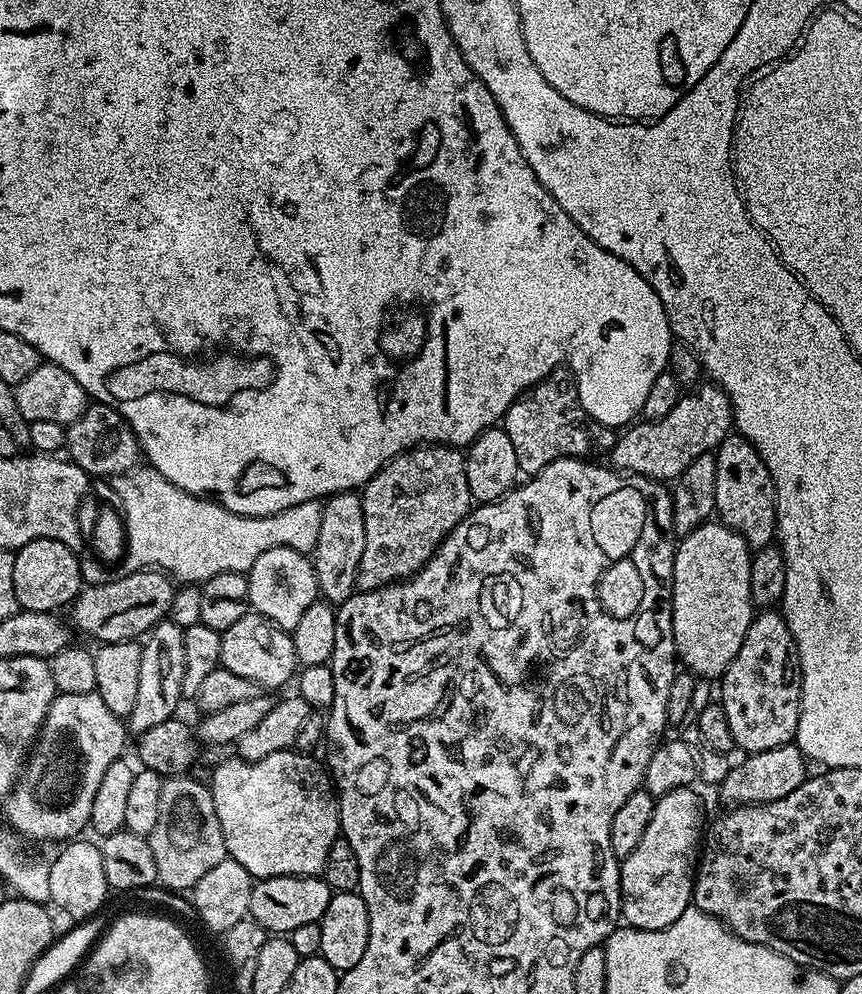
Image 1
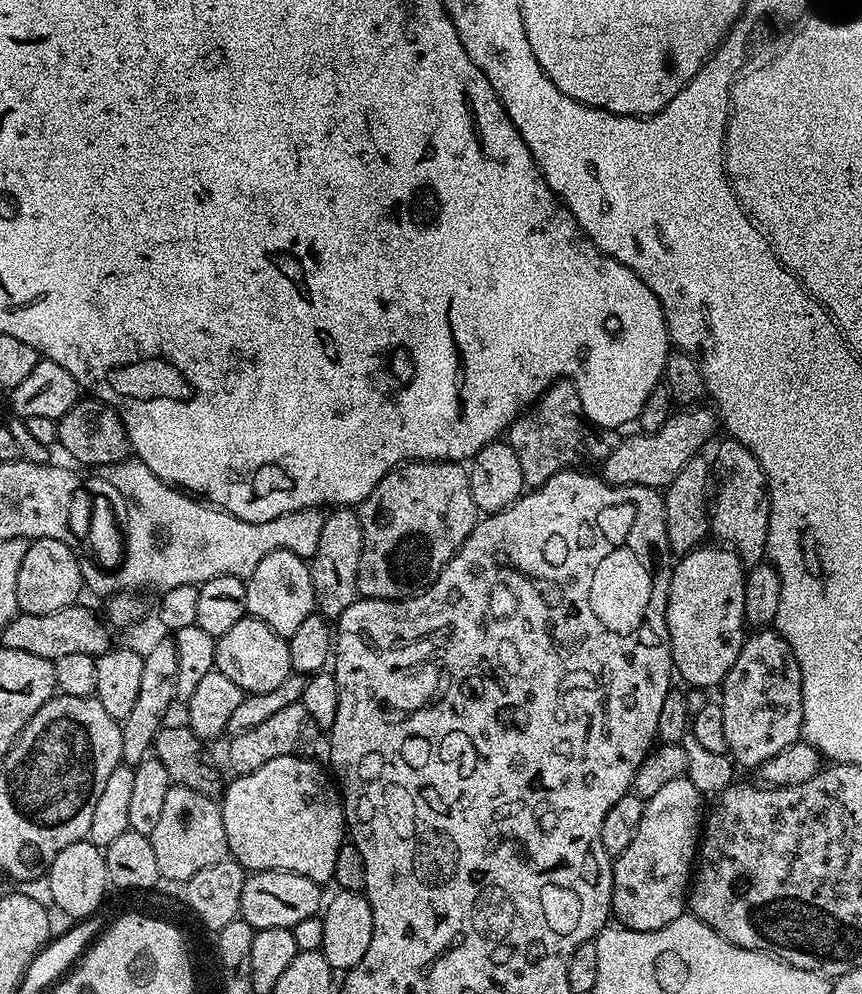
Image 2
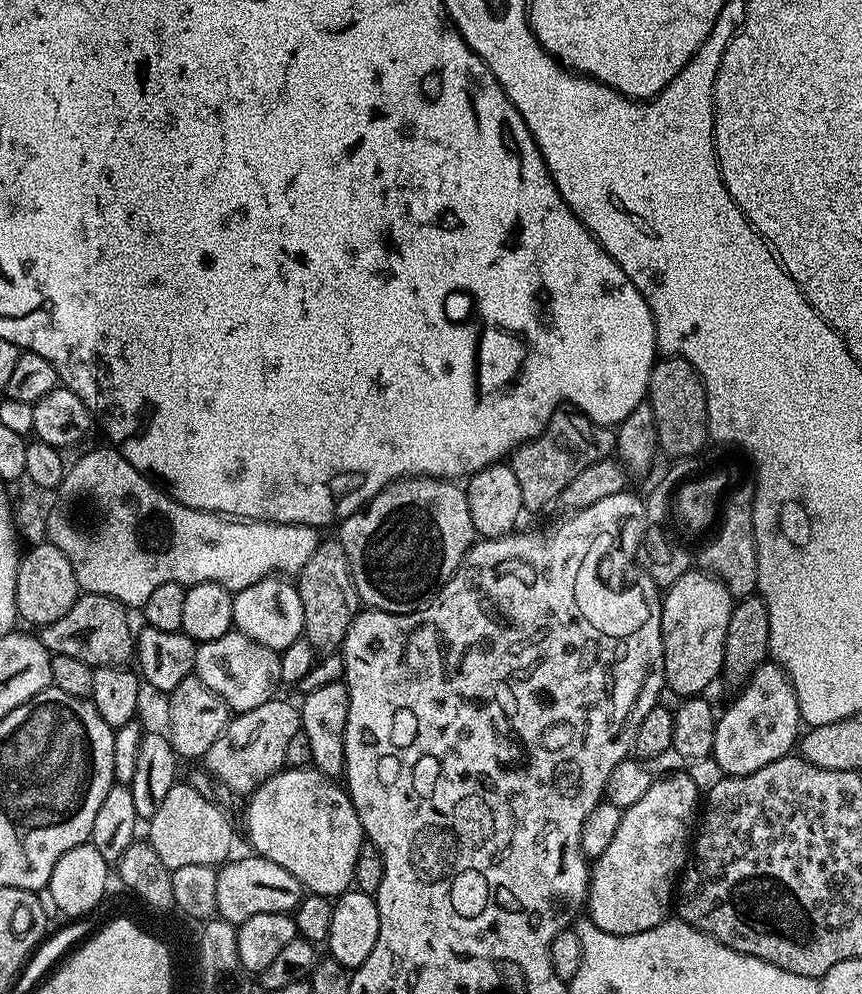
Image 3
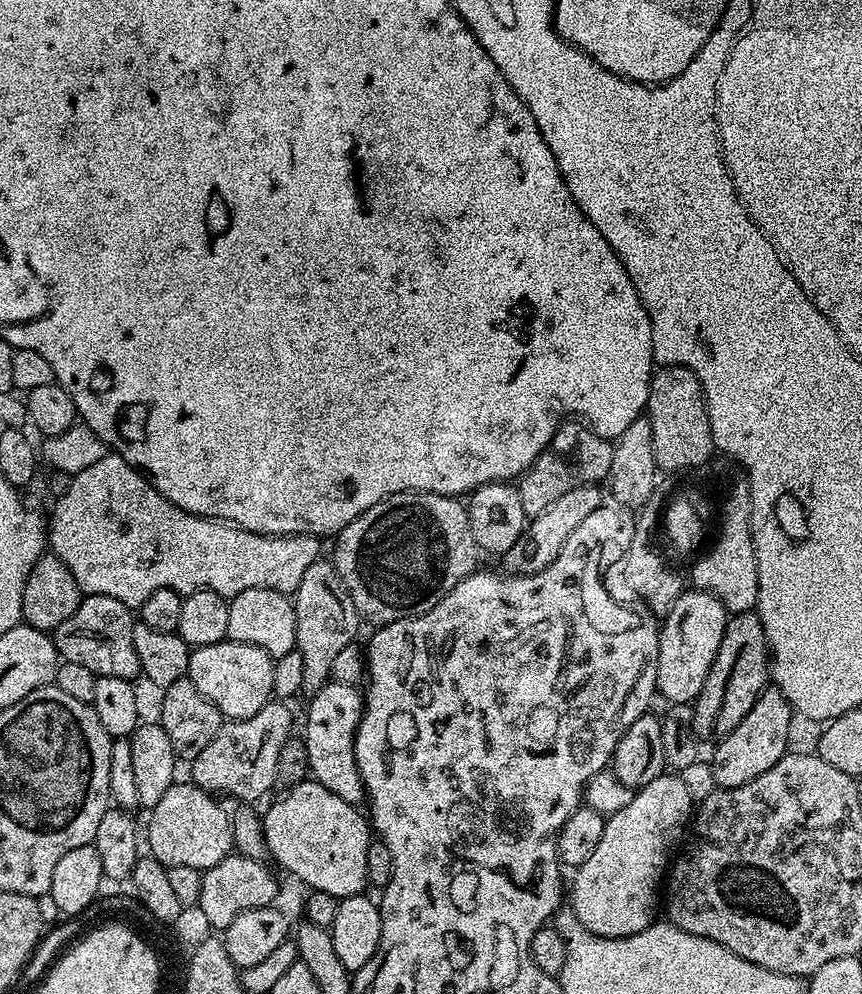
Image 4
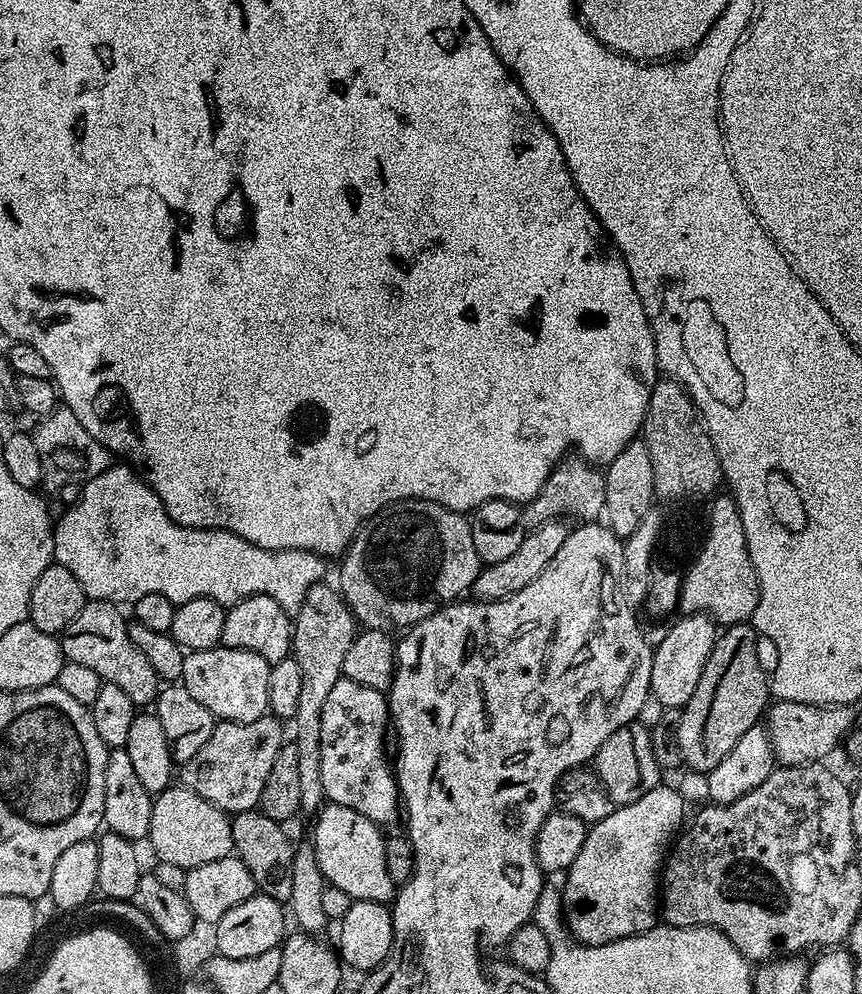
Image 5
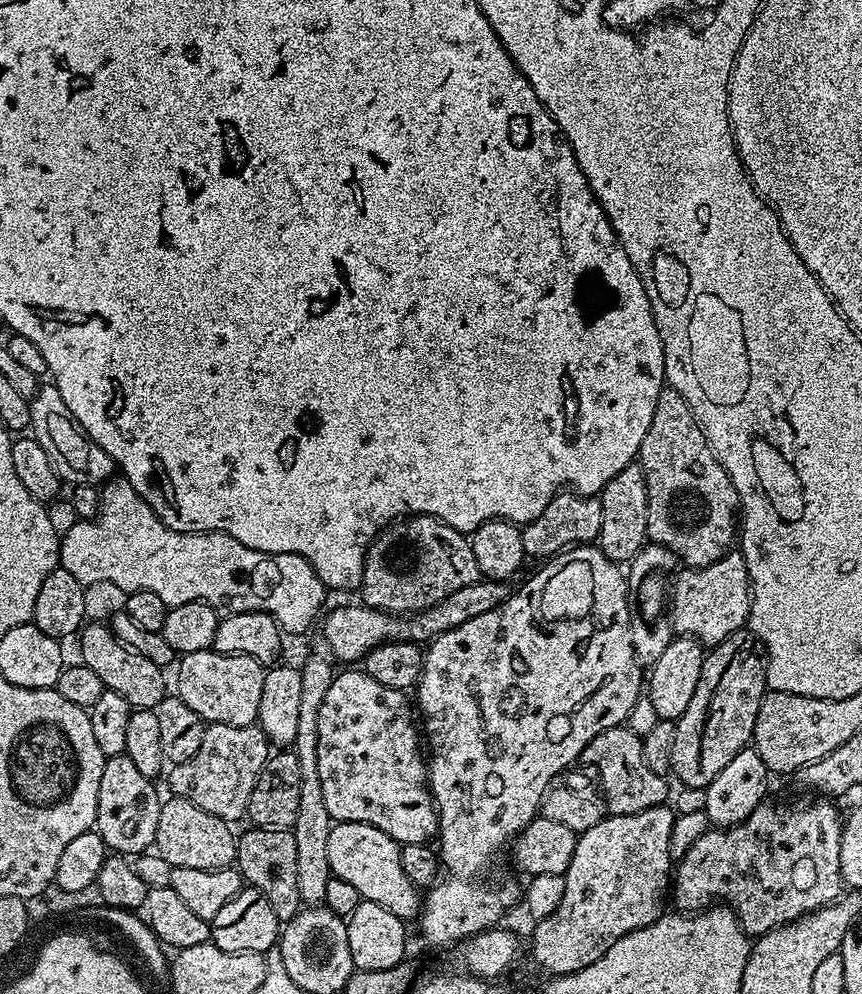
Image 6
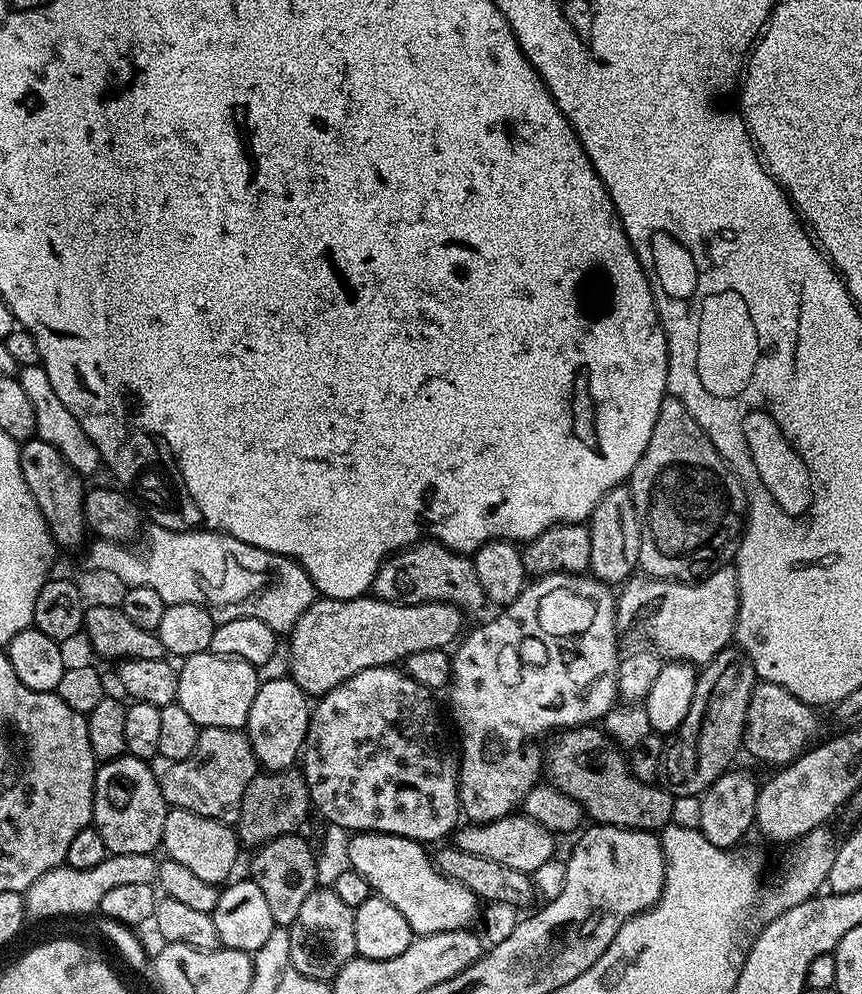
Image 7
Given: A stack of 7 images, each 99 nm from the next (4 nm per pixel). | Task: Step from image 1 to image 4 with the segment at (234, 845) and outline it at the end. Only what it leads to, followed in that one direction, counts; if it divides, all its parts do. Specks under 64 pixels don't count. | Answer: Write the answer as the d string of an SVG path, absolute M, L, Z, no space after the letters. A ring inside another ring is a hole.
M307 778L301 781L300 784L289 787L284 793L286 793L285 796L282 797L281 800L274 801L273 804L269 806L268 813L265 811L262 816L264 821L264 833L266 834L266 842L268 843L271 859L273 861L276 859L290 875L297 876L302 883L309 884L307 887L313 892L325 892L337 898L361 895L361 893L369 887L366 858L370 843L370 824L366 819L365 813L363 816L363 814L360 813L361 809L357 807L357 805L347 804L345 800L338 798L338 794L334 794L334 790L326 790L326 786L322 786L318 781L311 778Z

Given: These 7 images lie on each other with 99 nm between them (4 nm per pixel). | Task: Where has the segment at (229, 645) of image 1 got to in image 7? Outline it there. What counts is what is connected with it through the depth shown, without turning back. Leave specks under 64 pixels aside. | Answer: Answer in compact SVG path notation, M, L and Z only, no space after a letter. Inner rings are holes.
M211 650L183 657L176 677L178 690L176 703L194 718L201 728L243 729L248 722L250 706L262 683L257 665L239 660L233 656L219 656Z

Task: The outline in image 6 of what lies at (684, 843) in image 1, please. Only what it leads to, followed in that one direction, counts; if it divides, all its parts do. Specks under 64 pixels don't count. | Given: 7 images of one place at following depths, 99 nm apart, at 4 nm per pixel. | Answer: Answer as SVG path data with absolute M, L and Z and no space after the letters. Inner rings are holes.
M668 806L642 810L638 814L626 814L625 816L608 814L605 815L602 822L598 822L598 826L590 826L590 830L577 835L574 858L570 858L570 866L565 870L562 877L562 891L559 900L556 902L556 909L545 920L535 921L534 927L536 929L532 932L532 960L545 972L545 977L551 978L553 976L574 974L578 970L598 962L598 958L602 958L602 954L606 954L606 950L610 950L610 946L614 946L614 942L618 942L618 938L630 934L636 928L650 926L658 917L665 915L664 896L666 900L670 892L670 877L674 872L674 857L670 850L670 830L672 829L673 819L674 813L671 807Z

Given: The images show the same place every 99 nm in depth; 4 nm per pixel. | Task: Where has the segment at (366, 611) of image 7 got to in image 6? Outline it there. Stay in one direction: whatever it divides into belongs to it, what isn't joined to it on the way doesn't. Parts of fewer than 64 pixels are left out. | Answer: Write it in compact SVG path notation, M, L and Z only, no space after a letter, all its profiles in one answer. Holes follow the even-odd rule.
M481 579L470 586L462 586L462 590L454 590L450 598L442 598L434 606L430 606L421 612L409 612L407 614L397 614L395 612L383 612L377 608L367 608L363 602L348 604L345 608L336 608L324 620L324 640L328 643L327 651L331 653L337 661L341 660L341 665L348 666L351 660L363 661L364 655L370 650L374 650L380 644L388 644L391 640L410 640L413 642L430 642L435 636L441 636L446 630L454 630L462 626L462 622L470 622L470 618L478 618L478 614L486 614L486 610L494 610L503 600L507 600L510 595L509 585L502 580Z

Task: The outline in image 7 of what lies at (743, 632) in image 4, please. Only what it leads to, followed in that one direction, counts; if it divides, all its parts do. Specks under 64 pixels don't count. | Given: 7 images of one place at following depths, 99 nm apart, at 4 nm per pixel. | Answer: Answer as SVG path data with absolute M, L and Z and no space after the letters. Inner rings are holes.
M729 646L722 649L714 659L699 669L694 690L694 702L690 702L690 711L686 713L686 722L674 733L676 740L667 745L662 765L662 784L678 796L700 796L720 777L723 772L733 767L732 759L736 751L741 751L744 743L744 727L748 721L750 698L758 683L758 677L750 658L739 646Z

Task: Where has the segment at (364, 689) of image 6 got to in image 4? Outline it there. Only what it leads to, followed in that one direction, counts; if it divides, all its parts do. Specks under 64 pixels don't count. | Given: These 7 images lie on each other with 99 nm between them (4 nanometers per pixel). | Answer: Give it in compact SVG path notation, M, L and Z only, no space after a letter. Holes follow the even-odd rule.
M329 682L313 693L309 700L312 701L308 704L302 737L309 755L311 779L326 786L326 790L334 790L334 794L338 794L338 798L347 804L363 805L366 800L364 780L356 761L356 731L364 717L366 703L361 689L355 684Z

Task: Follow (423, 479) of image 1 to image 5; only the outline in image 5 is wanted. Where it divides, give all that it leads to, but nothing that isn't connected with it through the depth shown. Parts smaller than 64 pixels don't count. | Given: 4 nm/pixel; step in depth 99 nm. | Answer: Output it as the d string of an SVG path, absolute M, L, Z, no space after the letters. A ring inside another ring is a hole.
M398 500L381 508L356 533L340 562L338 591L348 603L348 609L364 628L377 628L387 633L391 633L392 628L407 630L445 604L459 601L471 589L482 567L478 550L474 550L469 517L429 500Z

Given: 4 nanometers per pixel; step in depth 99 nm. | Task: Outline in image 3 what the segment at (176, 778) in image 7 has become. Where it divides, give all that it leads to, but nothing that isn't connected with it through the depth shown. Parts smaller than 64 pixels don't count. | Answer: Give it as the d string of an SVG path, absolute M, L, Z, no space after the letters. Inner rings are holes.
M270 699L262 706L254 706L254 710L233 715L222 734L218 734L214 746L210 746L202 758L203 767L230 791L250 794L263 780L285 767L286 748L290 738L302 729L299 707L280 699Z

